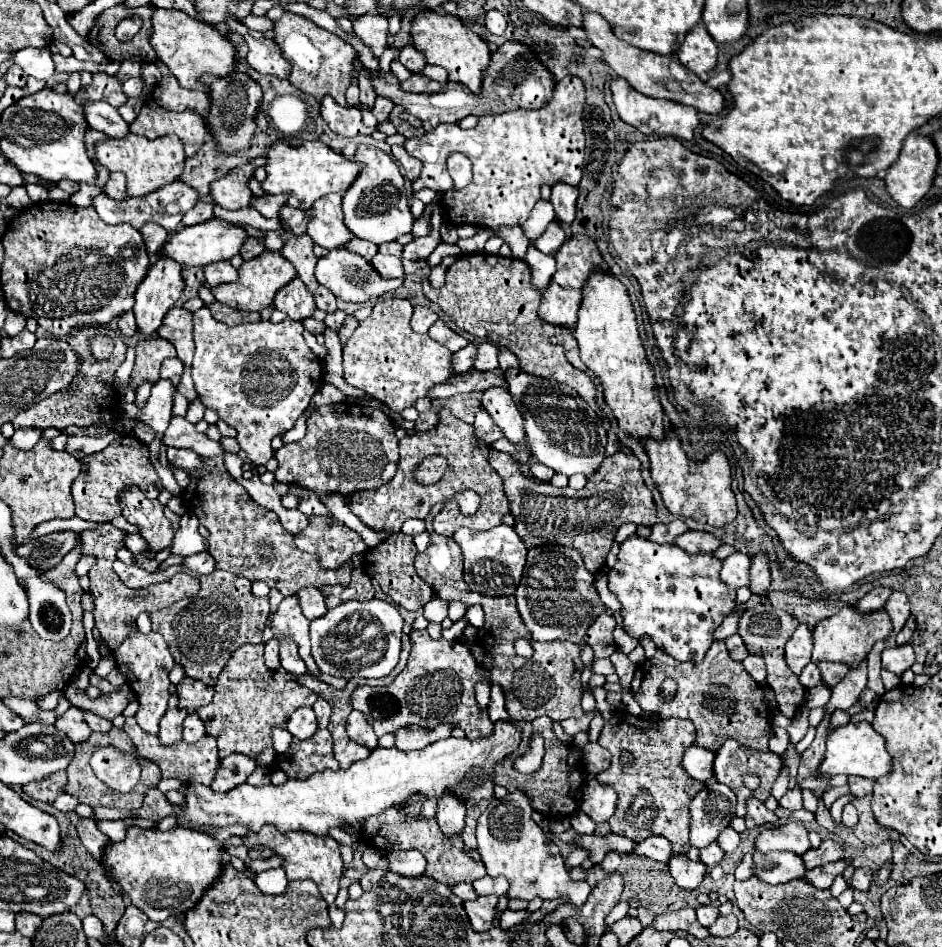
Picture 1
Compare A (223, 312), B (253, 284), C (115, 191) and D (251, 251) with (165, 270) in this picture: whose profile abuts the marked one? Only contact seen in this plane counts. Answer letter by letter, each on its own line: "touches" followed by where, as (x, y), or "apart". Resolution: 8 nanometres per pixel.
A: apart
B: apart
C: apart
D: apart

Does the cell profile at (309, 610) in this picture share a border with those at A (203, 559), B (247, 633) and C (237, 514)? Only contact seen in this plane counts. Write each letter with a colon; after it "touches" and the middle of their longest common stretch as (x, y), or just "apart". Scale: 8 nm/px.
A: apart
B: apart
C: touches (308, 586)

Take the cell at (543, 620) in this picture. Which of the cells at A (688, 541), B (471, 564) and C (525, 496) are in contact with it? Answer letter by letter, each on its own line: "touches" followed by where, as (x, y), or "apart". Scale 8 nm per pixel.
A: apart
B: touches (522, 572)
C: touches (567, 546)

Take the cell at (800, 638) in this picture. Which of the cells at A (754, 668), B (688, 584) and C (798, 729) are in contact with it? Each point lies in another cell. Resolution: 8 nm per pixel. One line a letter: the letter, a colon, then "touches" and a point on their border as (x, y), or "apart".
A: apart
B: apart
C: apart

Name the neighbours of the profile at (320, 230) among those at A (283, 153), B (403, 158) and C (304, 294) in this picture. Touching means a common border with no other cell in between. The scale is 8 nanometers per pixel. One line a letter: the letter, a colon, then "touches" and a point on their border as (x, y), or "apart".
A: touches (324, 196)
B: apart
C: apart

